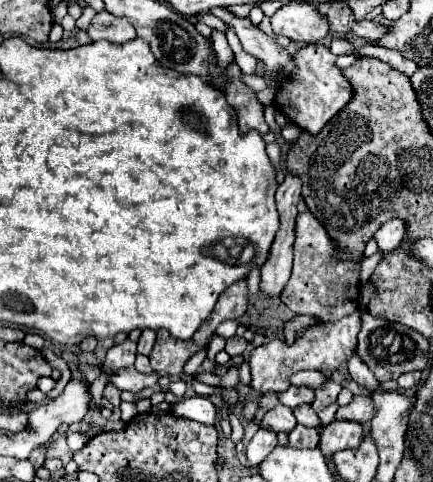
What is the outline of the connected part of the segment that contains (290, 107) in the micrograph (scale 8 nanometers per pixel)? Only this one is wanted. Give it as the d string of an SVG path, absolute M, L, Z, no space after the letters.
M308 44L302 46L294 60L298 70L286 78L276 94L276 108L286 114L296 126L310 134L318 134L354 96L352 84L344 78L342 70L336 66L336 54L330 52L328 46L322 44Z

